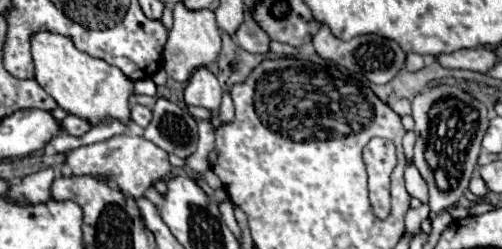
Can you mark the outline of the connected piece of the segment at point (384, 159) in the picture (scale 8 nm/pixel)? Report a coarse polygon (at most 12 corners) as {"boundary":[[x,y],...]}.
{"boundary":[[374,137],[364,147],[374,213],[390,213],[392,141]]}

